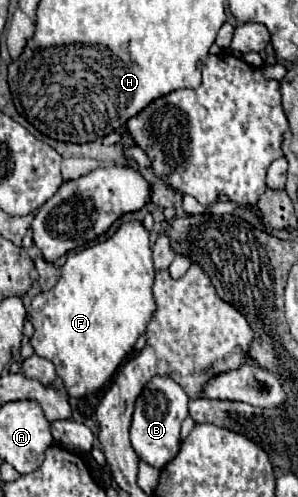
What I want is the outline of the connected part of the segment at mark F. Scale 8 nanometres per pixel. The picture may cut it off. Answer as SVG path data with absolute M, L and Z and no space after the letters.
M133 221L123 225L111 239L69 255L61 267L61 279L57 285L49 291L39 293L31 301L29 315L35 327L31 347L35 355L45 357L55 365L57 377L63 381L63 387L71 397L83 399L85 395L101 391L113 380L120 365L134 353L135 341L145 333L157 309L153 301L153 281L155 269L151 261L149 231L145 231L141 223Z

